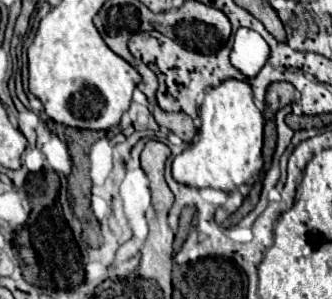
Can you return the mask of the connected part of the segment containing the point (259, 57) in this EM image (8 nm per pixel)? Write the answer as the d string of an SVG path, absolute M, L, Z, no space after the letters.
M241 27L235 33L235 45L231 51L231 63L245 75L257 75L259 69L265 65L269 55L269 45L261 35L253 29Z

